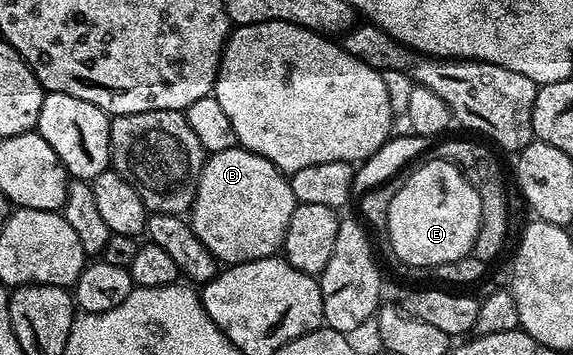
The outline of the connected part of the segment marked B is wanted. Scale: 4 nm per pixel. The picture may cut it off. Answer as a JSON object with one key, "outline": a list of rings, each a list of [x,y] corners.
{"outline":[[[235,148],[218,151],[205,160],[200,177],[196,180],[196,198],[192,200],[190,224],[198,237],[225,266],[250,263],[254,259],[275,257],[281,252],[286,227],[290,227],[290,215],[297,207],[296,196],[290,187],[288,177],[275,169],[262,155],[254,155],[249,149]]]}

